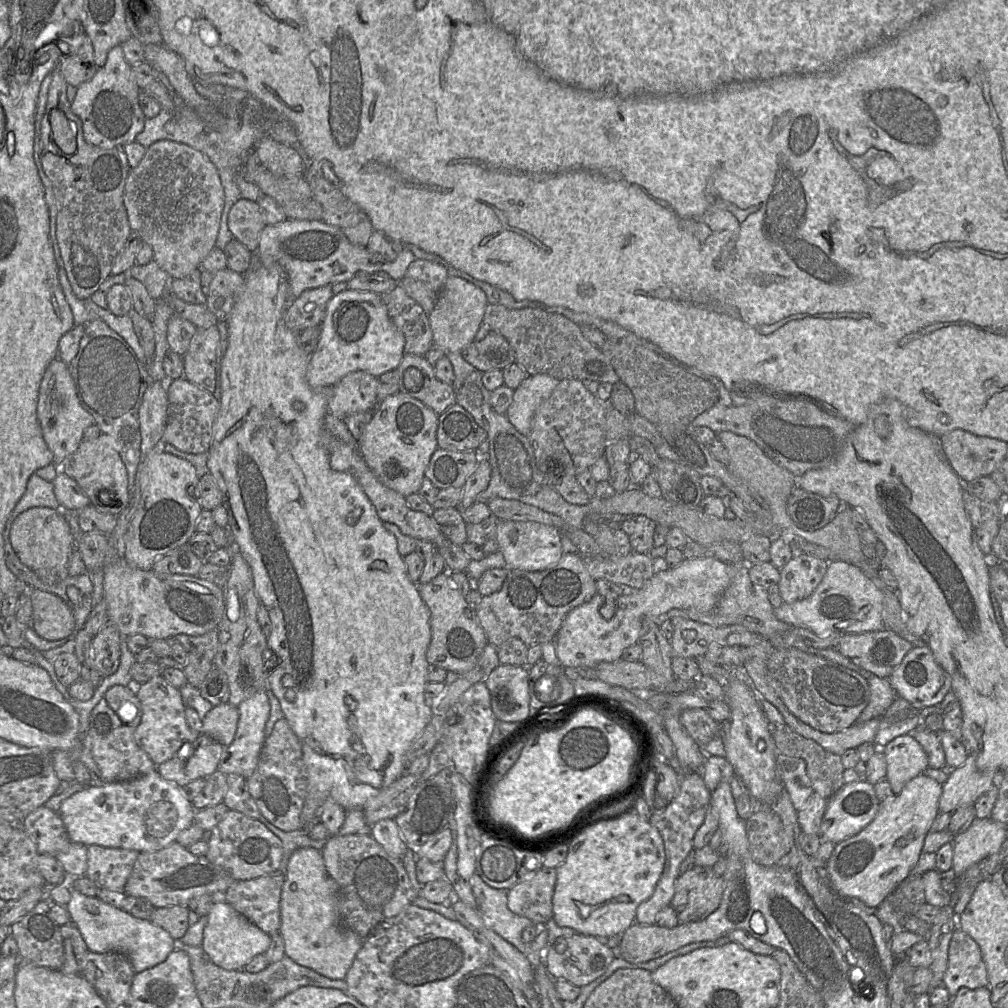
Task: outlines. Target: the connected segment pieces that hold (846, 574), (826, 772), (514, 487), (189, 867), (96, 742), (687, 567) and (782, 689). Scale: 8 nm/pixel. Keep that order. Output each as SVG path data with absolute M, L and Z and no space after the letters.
M841 561L828 562L827 571L824 578L807 598L794 603L782 603L782 605L773 610L775 617L794 627L807 628L822 638L831 634L861 634L864 632L873 632L885 630L882 619L882 601L883 594L858 567Z
M786 723L771 727L771 732L778 754L805 761L814 792L828 800L843 787L841 755L831 753L815 741L795 733Z
M461 352L447 353L453 370L452 388L456 403L466 409L476 423L487 432L489 442L488 461L491 465L491 479L488 487L482 491L476 502L487 502L493 498L517 500L534 506L544 512L559 516L568 529L581 529L585 515L591 512L589 505L578 506L568 503L559 492L553 489L539 471L530 440L511 424L506 414L497 413L490 404L491 392L482 382L480 370L464 360Z
M173 842L157 851L141 852L123 891L127 896L147 899L155 908L188 907L191 899L217 891L225 892L234 882L227 871L213 865L205 856L195 856Z
M105 695L94 707L90 716L90 736L92 755L97 763L104 783L129 781L157 770L157 765L135 741L134 732L142 718L142 709L137 708L137 715L129 723L123 723L108 705Z
M712 557L684 559L675 568L654 574L640 589L623 588L623 594L611 599L614 614L604 618L600 609L607 601L596 593L590 600L572 609L564 618L554 639L560 665L595 668L602 662L621 659L622 652L638 643L643 618L657 620L672 609L711 611L736 574L737 565L727 564Z
M796 648L775 649L767 661L767 676L788 710L821 732L833 733L855 724L869 702L869 685L860 674Z

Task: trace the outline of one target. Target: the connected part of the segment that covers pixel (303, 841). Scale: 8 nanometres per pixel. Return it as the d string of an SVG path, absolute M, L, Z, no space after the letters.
M260 815L259 822L263 823L282 842L283 855L278 871L284 875L286 874L289 858L295 850L299 848L315 848L321 851L327 842L325 839L322 842L311 839L308 837L306 829L284 832L264 818L263 815Z

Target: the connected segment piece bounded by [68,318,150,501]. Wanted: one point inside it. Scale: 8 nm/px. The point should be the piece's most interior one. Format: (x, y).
(110, 380)

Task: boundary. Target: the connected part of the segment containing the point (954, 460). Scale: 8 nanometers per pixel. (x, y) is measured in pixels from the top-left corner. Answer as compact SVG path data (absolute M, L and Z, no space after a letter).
M955 429L941 437L943 453L963 483L990 476L1006 459L1007 443Z

